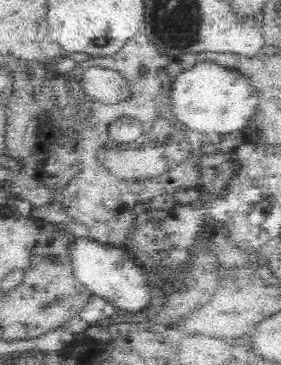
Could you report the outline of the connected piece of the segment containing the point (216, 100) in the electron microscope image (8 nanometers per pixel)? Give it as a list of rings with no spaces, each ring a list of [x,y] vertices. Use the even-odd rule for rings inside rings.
[[[215,61],[199,63],[189,71],[182,69],[173,79],[168,93],[175,121],[181,122],[190,134],[204,134],[209,145],[219,144],[222,136],[247,125],[247,119],[254,115],[253,109],[259,103],[256,88],[251,87],[239,71],[231,69],[225,69]]]

